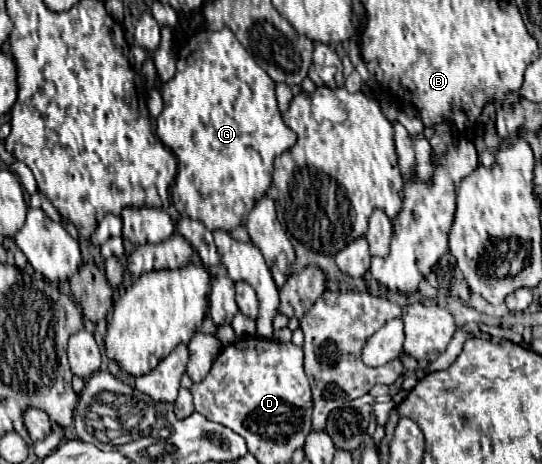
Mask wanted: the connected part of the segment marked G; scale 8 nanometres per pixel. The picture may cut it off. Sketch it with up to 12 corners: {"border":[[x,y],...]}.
{"border":[[231,30],[161,84],[181,216],[233,232],[295,144]]}

